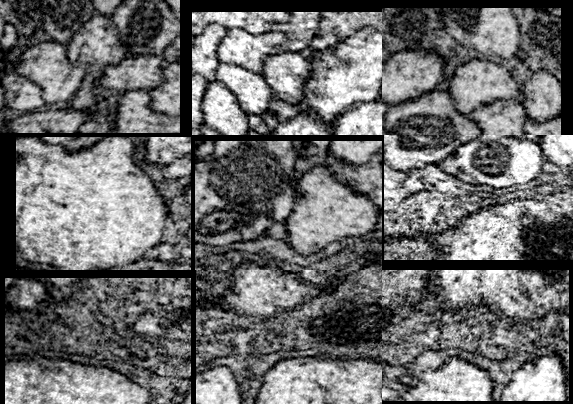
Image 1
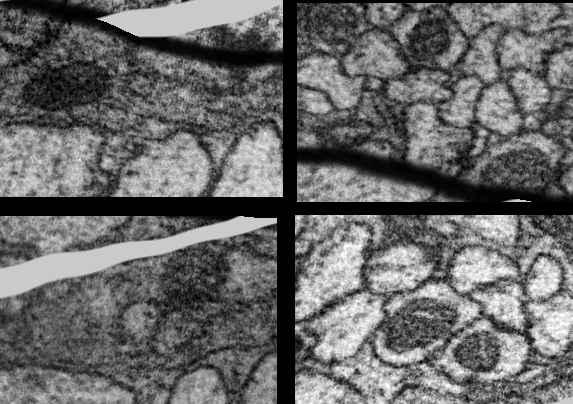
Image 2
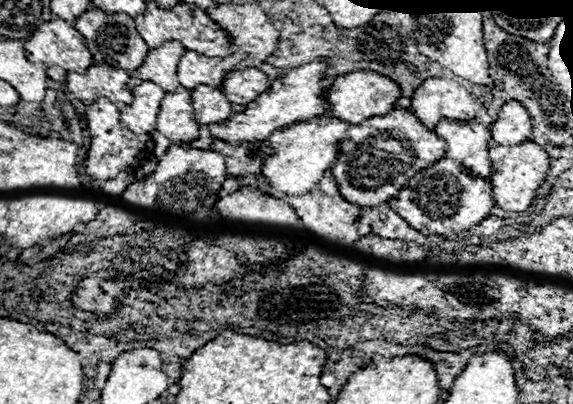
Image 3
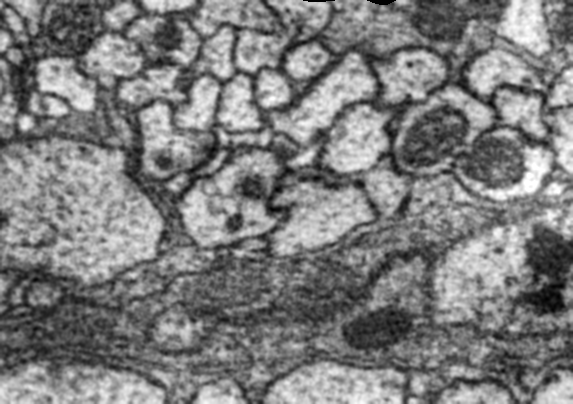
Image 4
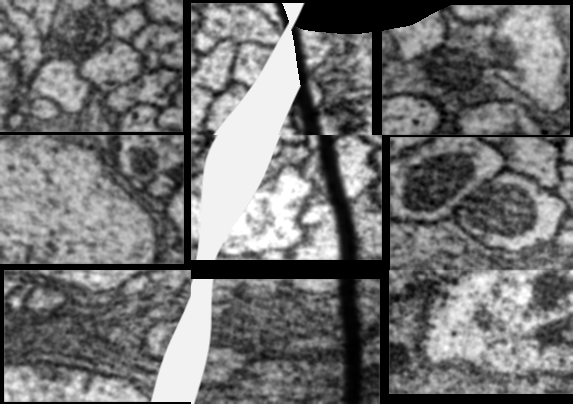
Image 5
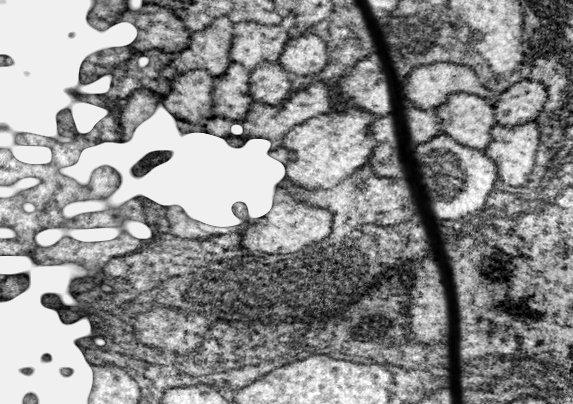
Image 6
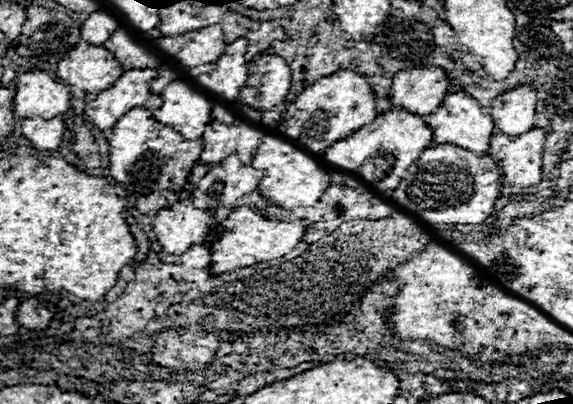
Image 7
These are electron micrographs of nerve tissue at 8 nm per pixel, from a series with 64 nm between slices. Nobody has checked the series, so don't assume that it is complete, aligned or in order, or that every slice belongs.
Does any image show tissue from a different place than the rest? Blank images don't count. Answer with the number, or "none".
none

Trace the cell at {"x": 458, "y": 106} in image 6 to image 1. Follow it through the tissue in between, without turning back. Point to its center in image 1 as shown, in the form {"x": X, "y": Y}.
{"x": 503, "y": 123}

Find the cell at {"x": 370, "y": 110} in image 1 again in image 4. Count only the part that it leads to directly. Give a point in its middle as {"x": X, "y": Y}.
{"x": 360, "y": 138}

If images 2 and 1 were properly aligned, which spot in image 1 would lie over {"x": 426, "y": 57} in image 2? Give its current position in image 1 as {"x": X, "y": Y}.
{"x": 139, "y": 44}

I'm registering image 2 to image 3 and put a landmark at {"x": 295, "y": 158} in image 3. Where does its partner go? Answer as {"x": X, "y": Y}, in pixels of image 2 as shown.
{"x": 330, "y": 341}

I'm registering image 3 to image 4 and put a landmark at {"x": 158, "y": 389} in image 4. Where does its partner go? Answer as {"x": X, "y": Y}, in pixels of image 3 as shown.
{"x": 73, "y": 356}

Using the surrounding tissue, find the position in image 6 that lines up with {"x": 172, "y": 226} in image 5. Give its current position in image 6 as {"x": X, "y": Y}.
{"x": 170, "y": 213}

